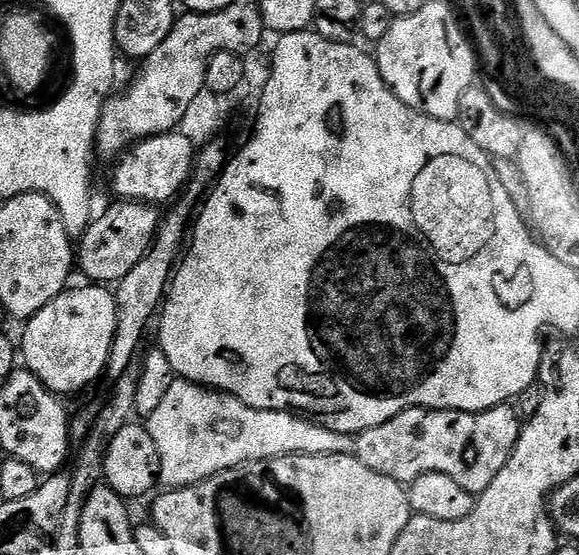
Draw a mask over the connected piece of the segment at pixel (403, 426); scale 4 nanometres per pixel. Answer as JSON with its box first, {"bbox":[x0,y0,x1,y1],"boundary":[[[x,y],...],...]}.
{"bbox":[355,404,522,496],"boundary":[[[509,404],[490,410],[405,410],[399,416],[356,435],[355,456],[367,468],[371,468],[371,472],[379,472],[379,476],[387,476],[402,484],[414,482],[427,472],[443,472],[443,476],[451,476],[451,480],[467,488],[467,492],[480,496],[489,487],[491,480],[503,472],[503,464],[507,464],[513,455],[522,425],[516,409]]]}

